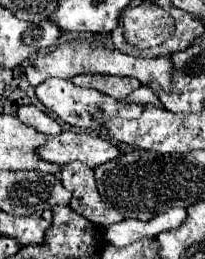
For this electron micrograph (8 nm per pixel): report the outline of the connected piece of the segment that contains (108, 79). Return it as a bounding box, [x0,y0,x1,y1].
[71,74,141,100]

